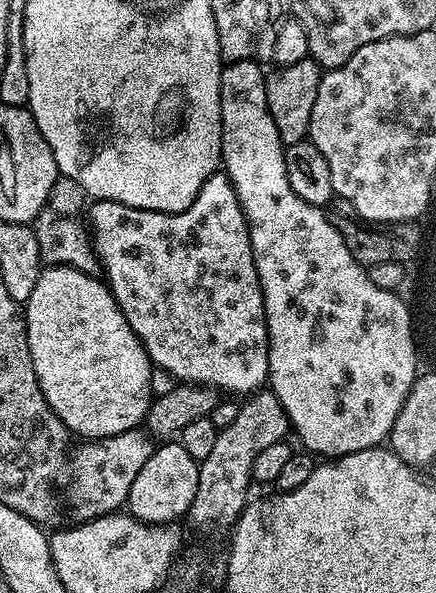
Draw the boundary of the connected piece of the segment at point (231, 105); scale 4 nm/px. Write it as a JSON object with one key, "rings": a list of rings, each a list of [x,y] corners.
{"rings":[[[231,61],[223,68],[220,79],[220,115],[222,116],[222,165],[227,177],[234,184],[240,207],[246,216],[250,228],[250,242],[252,243],[252,259],[256,263],[256,275],[260,279],[260,287],[264,295],[264,311],[266,312],[266,330],[268,331],[268,363],[270,364],[269,388],[278,396],[290,420],[290,428],[303,441],[305,448],[311,454],[322,459],[337,459],[346,457],[356,451],[373,449],[381,446],[387,440],[396,423],[396,415],[400,415],[400,407],[404,407],[404,399],[409,395],[419,376],[418,360],[414,357],[417,349],[410,345],[410,327],[415,323],[412,319],[411,306],[399,297],[392,289],[376,287],[372,283],[369,272],[348,251],[348,243],[340,235],[336,227],[332,227],[329,216],[319,206],[304,203],[300,195],[292,191],[288,183],[286,170],[286,150],[280,139],[280,131],[276,131],[276,123],[272,119],[272,111],[268,107],[266,94],[267,74],[262,73],[263,66],[256,61]]]}

